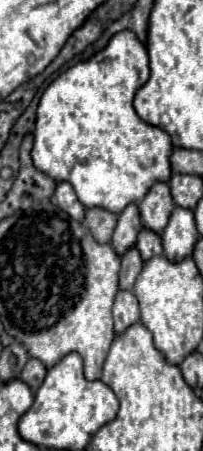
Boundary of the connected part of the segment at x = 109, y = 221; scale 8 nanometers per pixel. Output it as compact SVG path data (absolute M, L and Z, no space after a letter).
M90 208L86 210L86 226L94 234L94 238L100 244L108 244L112 238L112 232L116 228L116 214L102 212L102 208Z

